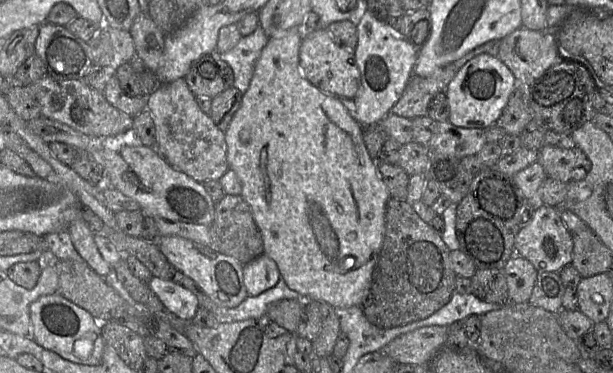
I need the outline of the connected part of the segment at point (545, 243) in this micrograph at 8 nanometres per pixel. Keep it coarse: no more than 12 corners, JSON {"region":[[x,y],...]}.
{"region":[[541,205],[515,238],[537,271],[572,263],[573,238]]}

